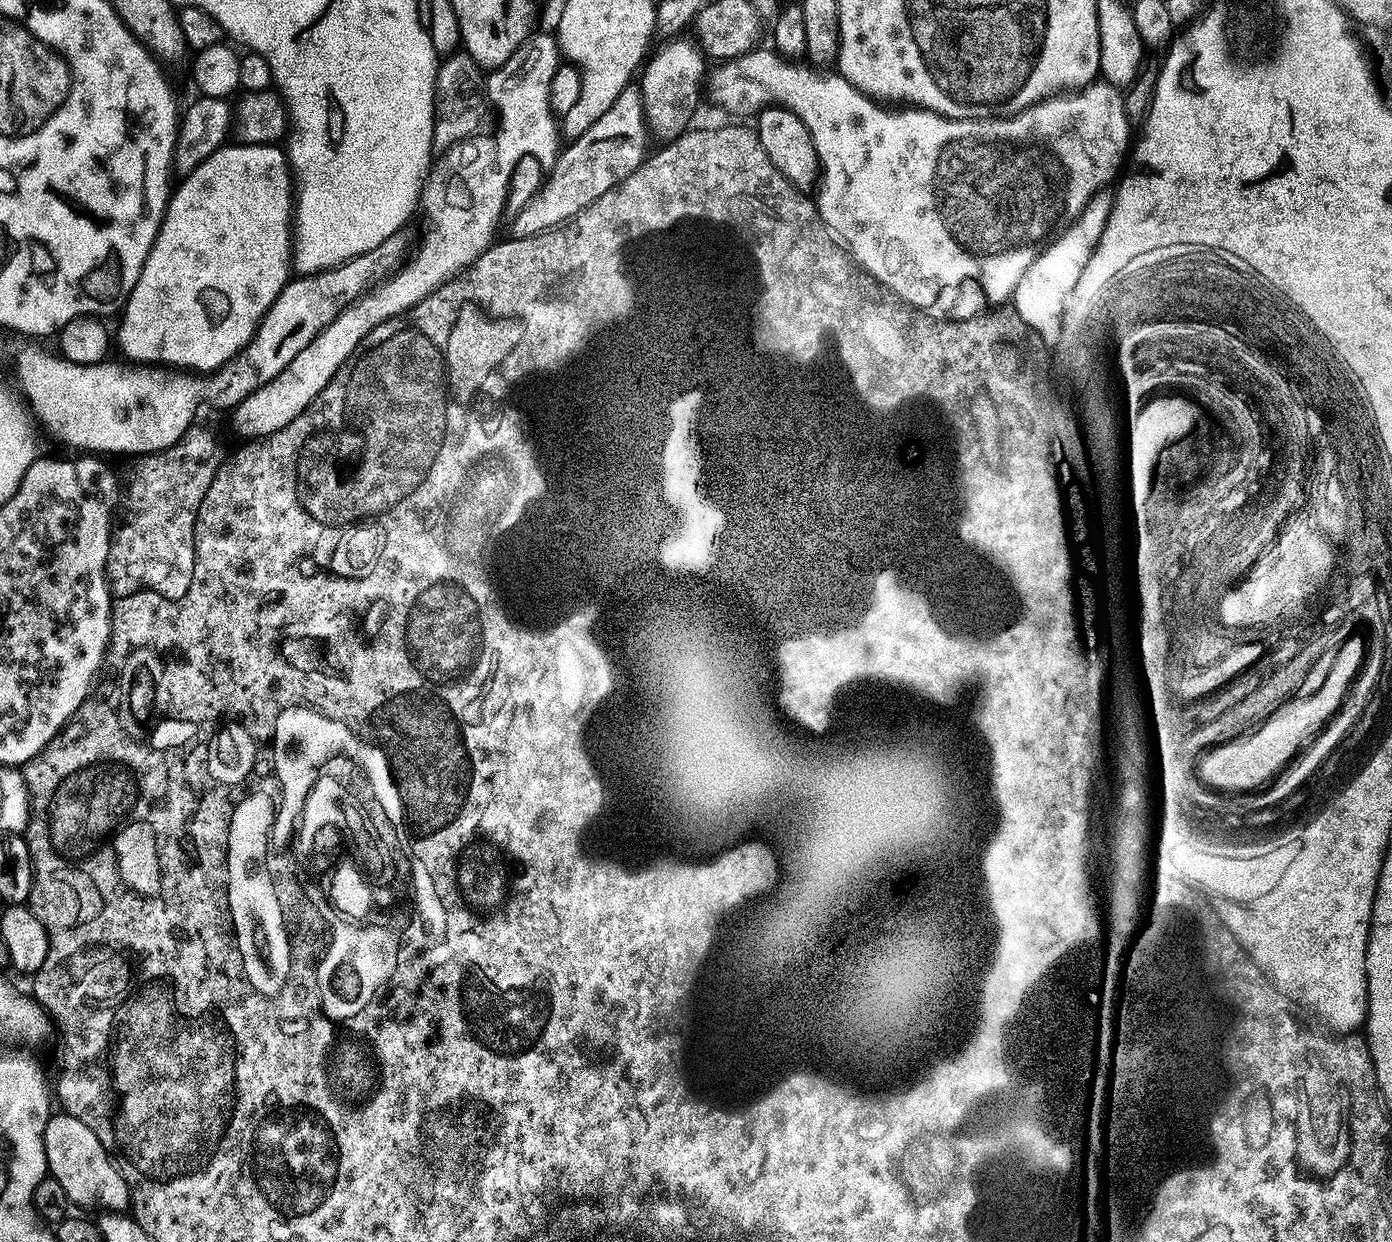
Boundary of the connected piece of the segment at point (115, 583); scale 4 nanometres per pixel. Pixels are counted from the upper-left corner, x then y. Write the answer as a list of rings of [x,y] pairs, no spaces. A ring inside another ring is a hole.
[[[147,454],[135,461],[128,476],[128,489],[123,489],[124,521],[115,525],[108,544],[108,583],[113,597],[129,596],[131,592],[147,590],[179,600],[186,594],[194,574],[194,534],[196,515],[202,498],[200,492],[192,496],[172,496],[168,480],[172,468],[180,468],[180,460],[152,460]]]

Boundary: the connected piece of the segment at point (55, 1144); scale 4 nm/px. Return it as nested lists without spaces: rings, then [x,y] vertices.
[[[60,1110],[49,1115],[44,1131],[44,1149],[49,1173],[66,1190],[66,1198],[77,1209],[104,1208],[108,1212],[124,1212],[130,1204],[128,1183],[119,1170],[117,1161],[108,1155],[107,1150],[98,1142],[98,1134],[70,1113]]]

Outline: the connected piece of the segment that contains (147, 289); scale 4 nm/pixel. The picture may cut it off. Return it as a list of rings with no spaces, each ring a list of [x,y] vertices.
[[[229,143],[221,146],[210,158],[206,158],[189,176],[179,181],[180,185],[167,197],[164,220],[152,244],[150,254],[142,266],[142,274],[138,274],[138,282],[134,290],[122,305],[124,317],[120,320],[120,329],[115,329],[114,336],[120,339],[120,348],[127,359],[132,362],[161,362],[168,366],[177,366],[182,370],[195,370],[200,374],[210,374],[217,368],[227,364],[232,357],[242,351],[252,341],[256,327],[266,314],[266,310],[278,298],[290,279],[292,263],[292,238],[294,235],[294,177],[290,171],[288,157],[283,147],[276,144],[241,144]]]

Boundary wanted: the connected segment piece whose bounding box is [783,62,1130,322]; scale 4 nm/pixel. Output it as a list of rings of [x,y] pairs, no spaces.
[[[796,62],[790,63],[790,70],[794,75],[788,76],[788,96],[784,96],[783,107],[798,114],[812,134],[822,167],[822,175],[818,180],[820,192],[816,192],[814,198],[819,202],[820,208],[824,208],[824,216],[828,216],[828,220],[832,220],[832,224],[836,224],[836,228],[840,228],[840,232],[847,236],[853,248],[856,248],[856,254],[876,272],[876,276],[884,276],[884,280],[888,280],[888,284],[892,284],[892,288],[896,288],[900,296],[908,296],[912,304],[936,304],[936,308],[948,308],[948,312],[952,312],[952,322],[964,319],[964,300],[956,304],[956,296],[960,296],[960,276],[980,276],[982,284],[990,290],[990,298],[994,298],[994,306],[1003,305],[1018,286],[1018,280],[1026,273],[1026,268],[1040,257],[1046,241],[1063,232],[1080,215],[1089,200],[1108,185],[1106,183],[1115,176],[1120,163],[1123,160],[1125,163],[1130,152],[1130,121],[1124,109],[1124,96],[1119,87],[1107,82],[1093,82],[1071,94],[1049,96],[1047,100],[1032,104],[1012,116],[952,120],[949,116],[939,116],[936,112],[926,112],[922,108],[911,106],[903,110],[893,110],[864,95],[845,76],[819,76],[818,73],[811,72],[816,70],[808,68],[802,68]]]

